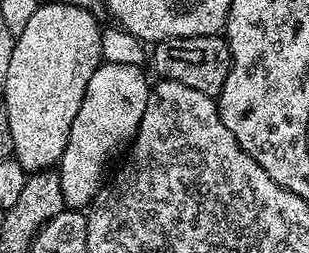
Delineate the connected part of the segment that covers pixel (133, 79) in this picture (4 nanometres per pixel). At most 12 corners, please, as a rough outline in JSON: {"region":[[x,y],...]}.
{"region":[[128,62],[90,76],[58,173],[88,208],[142,123],[150,81]]}

